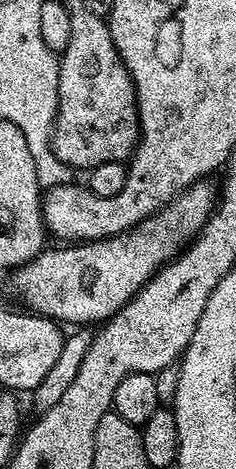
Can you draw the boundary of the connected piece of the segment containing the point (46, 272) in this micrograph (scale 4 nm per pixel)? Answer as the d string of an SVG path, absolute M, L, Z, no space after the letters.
M204 181L193 183L192 186L181 191L168 206L161 207L150 218L144 218L131 230L124 234L114 234L112 238L103 238L95 242L81 242L80 244L65 244L62 250L42 249L37 257L31 259L16 271L17 282L25 293L36 313L65 322L97 322L104 323L113 317L118 310L125 307L141 290L142 286L166 265L170 260L178 257L186 249L190 240L196 239L201 229L209 220L209 215L215 209L215 194L205 187Z

